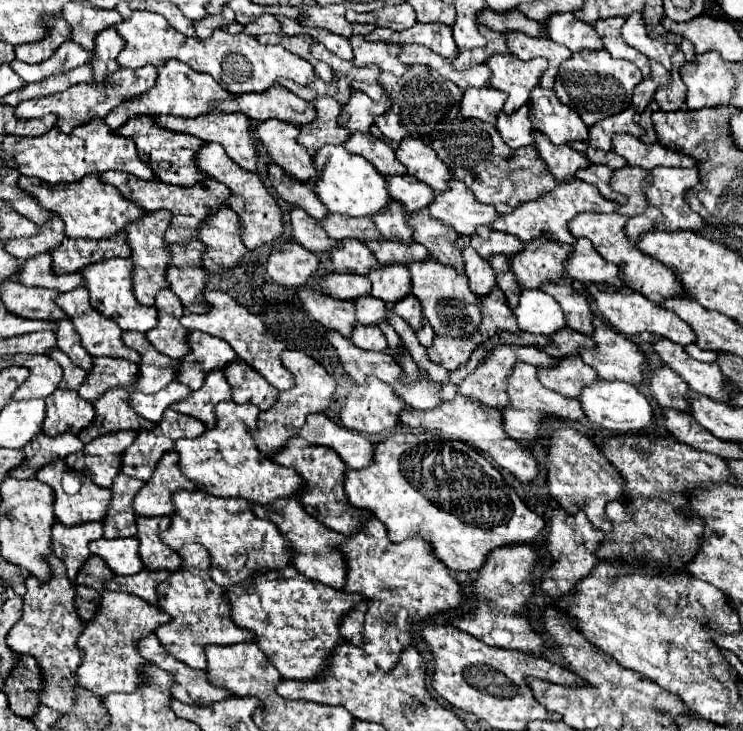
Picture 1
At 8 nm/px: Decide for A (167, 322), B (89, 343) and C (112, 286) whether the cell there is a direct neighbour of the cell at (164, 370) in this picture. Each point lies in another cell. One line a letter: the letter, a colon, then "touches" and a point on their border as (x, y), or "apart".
A: touches (157, 349)
B: touches (130, 347)
C: touches (134, 330)

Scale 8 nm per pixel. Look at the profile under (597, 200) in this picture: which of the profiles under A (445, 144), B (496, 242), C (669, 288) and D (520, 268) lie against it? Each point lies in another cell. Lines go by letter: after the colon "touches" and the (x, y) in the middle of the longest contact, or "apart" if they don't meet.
A: touches (529, 200)
B: touches (506, 233)
C: touches (582, 212)
D: touches (548, 238)

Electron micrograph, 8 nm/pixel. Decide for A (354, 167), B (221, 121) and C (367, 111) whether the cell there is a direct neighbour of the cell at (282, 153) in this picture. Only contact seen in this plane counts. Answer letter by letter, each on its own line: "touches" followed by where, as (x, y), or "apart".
A: touches (314, 169)
B: touches (253, 136)
C: apart

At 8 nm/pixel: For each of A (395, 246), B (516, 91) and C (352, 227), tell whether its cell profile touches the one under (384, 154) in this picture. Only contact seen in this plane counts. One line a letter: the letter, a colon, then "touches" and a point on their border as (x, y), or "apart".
A: apart
B: apart
C: apart

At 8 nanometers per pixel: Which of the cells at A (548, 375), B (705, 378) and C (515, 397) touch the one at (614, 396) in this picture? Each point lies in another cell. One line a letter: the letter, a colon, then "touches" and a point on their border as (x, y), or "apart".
A: touches (586, 385)
B: apart
C: touches (583, 413)

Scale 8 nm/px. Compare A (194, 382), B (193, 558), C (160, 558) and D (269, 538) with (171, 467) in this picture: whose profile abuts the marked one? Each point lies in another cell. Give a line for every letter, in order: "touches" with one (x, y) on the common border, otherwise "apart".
A: apart
B: apart
C: touches (152, 516)
D: touches (177, 491)

